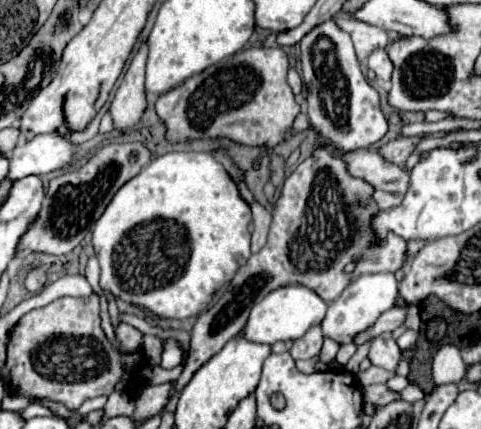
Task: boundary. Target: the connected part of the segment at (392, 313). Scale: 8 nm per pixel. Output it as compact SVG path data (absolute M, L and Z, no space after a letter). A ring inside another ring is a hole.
M393 306L391 310L387 310L385 314L381 314L379 320L377 320L373 326L369 326L369 328L363 330L361 334L357 334L357 336L353 338L353 344L359 346L359 344L365 344L367 340L373 340L373 338L381 336L383 332L393 332L393 330L399 328L403 322L405 322L405 308Z

